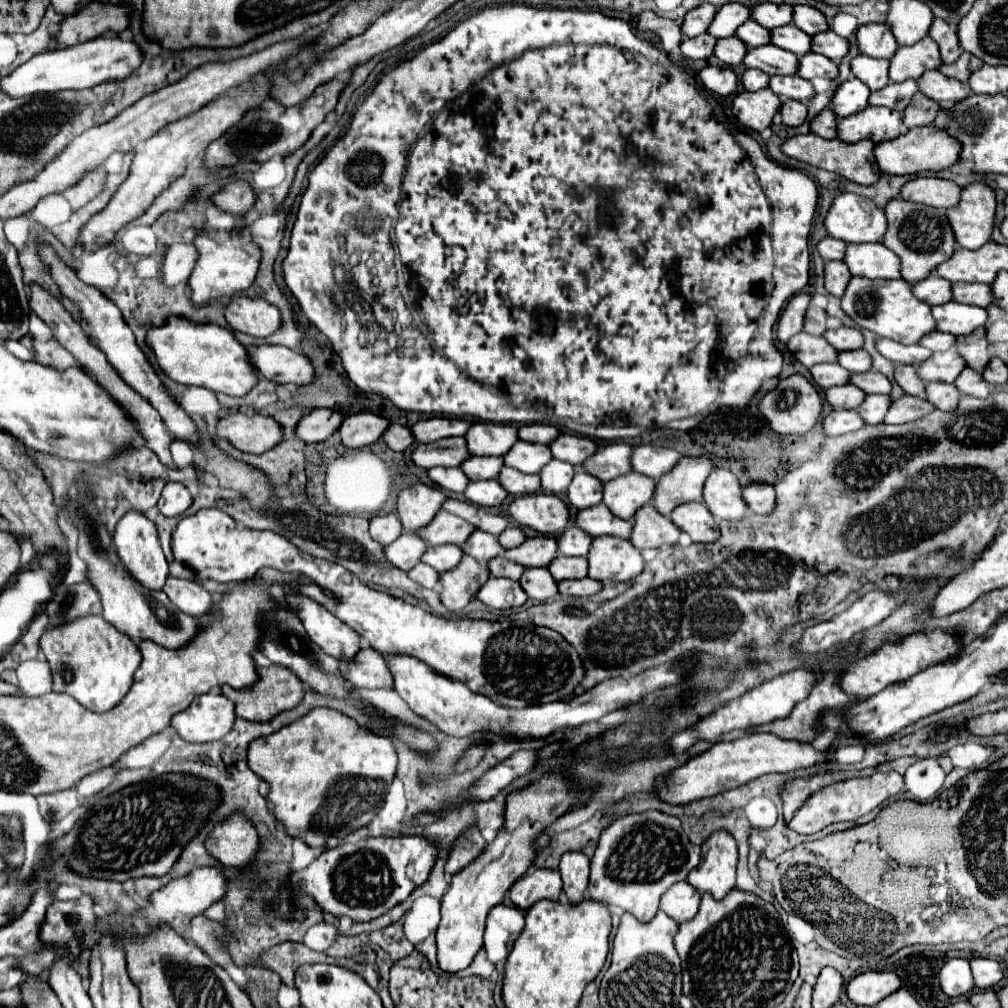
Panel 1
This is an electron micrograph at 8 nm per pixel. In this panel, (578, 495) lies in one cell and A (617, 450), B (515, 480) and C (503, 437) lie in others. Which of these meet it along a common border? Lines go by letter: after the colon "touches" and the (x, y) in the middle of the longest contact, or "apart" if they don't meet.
A: touches (593, 474)
B: apart
C: apart

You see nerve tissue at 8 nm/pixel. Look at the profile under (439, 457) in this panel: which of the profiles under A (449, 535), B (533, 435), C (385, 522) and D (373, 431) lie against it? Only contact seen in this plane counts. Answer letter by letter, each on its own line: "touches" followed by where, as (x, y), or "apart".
A: apart
B: apart
C: apart
D: apart

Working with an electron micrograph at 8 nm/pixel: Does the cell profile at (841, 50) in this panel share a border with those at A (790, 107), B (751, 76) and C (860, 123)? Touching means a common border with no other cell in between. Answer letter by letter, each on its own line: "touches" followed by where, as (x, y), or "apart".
A: apart
B: apart
C: apart

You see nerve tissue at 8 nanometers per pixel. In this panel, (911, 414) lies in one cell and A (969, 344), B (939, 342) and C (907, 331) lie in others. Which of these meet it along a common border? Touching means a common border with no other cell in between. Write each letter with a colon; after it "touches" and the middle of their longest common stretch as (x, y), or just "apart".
A: apart
B: apart
C: apart

